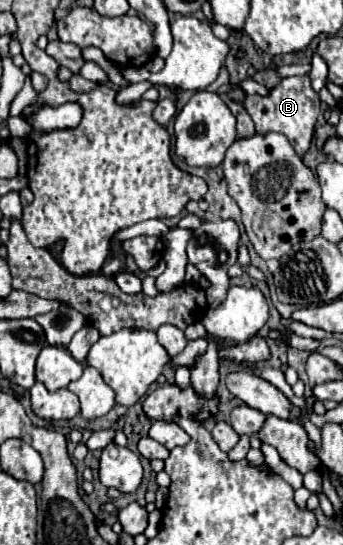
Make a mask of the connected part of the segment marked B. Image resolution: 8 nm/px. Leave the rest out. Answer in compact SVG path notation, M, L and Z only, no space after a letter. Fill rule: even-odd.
M292 76L292 78L284 78L282 82L278 82L278 86L266 98L262 98L258 94L248 96L244 102L244 108L248 110L250 118L254 120L256 134L268 134L268 132L284 134L290 140L290 144L294 146L296 154L300 158L304 158L304 154L312 146L314 126L316 126L316 118L320 112L320 104L322 102L320 102L318 94L310 86L310 78L308 76Z

